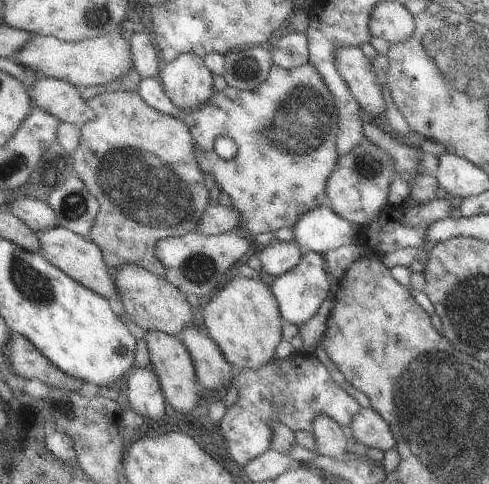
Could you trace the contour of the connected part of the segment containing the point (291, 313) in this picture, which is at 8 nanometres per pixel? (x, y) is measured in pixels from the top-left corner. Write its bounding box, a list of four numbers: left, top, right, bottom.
[270,251,329,326]

